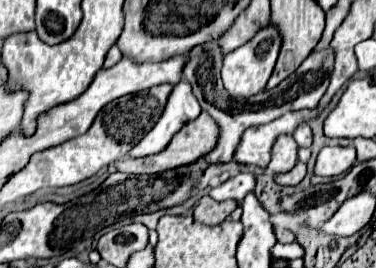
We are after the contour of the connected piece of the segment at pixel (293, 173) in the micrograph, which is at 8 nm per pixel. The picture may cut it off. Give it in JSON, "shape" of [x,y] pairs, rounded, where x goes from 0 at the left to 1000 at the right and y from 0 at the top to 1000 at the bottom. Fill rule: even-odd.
{"shape":[[[790,604],[779,634],[731,657],[731,672],[737,672],[742,687],[795,687],[806,664],[811,664],[811,612],[806,612],[806,604]]]}

